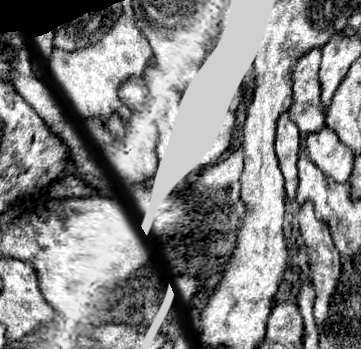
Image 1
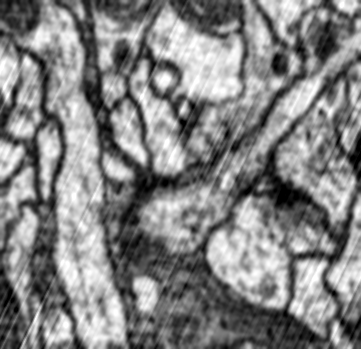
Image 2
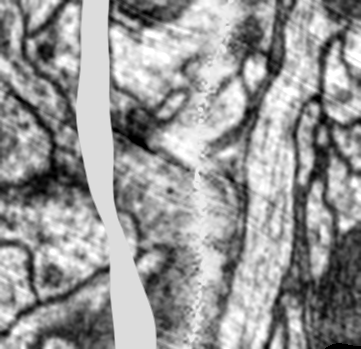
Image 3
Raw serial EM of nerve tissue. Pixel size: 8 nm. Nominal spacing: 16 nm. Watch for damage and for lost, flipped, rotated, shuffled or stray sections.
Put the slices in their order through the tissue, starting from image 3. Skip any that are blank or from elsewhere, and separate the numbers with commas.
3, 2, 1

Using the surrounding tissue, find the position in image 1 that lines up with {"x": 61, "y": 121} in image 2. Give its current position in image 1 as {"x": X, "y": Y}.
{"x": 277, "y": 118}

